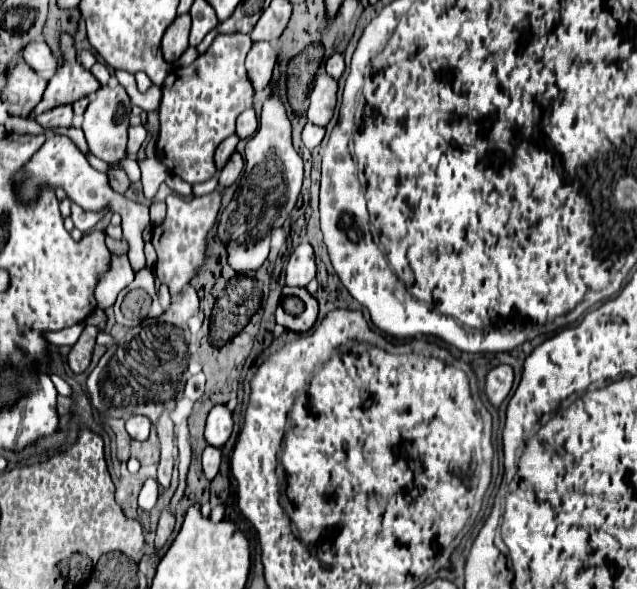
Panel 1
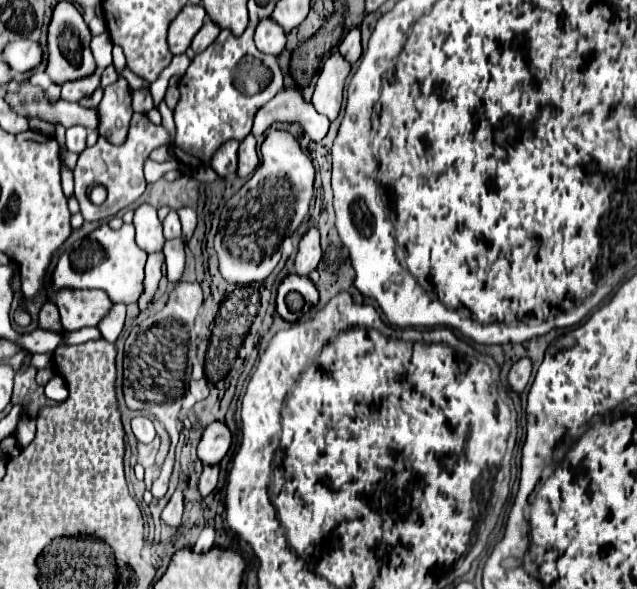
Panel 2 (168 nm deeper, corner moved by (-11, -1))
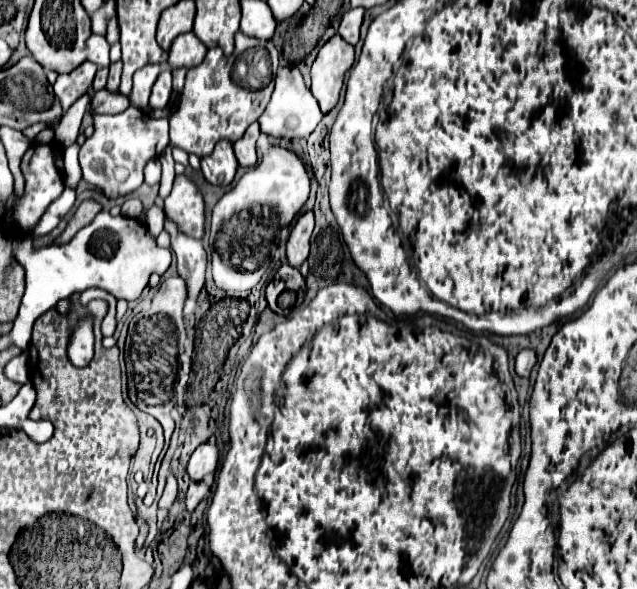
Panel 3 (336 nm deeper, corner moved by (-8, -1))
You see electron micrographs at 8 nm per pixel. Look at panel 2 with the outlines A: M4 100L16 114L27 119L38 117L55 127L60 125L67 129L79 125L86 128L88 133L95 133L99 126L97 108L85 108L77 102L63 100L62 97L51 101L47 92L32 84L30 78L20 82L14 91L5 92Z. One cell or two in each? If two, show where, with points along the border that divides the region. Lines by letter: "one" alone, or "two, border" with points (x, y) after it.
A: one

